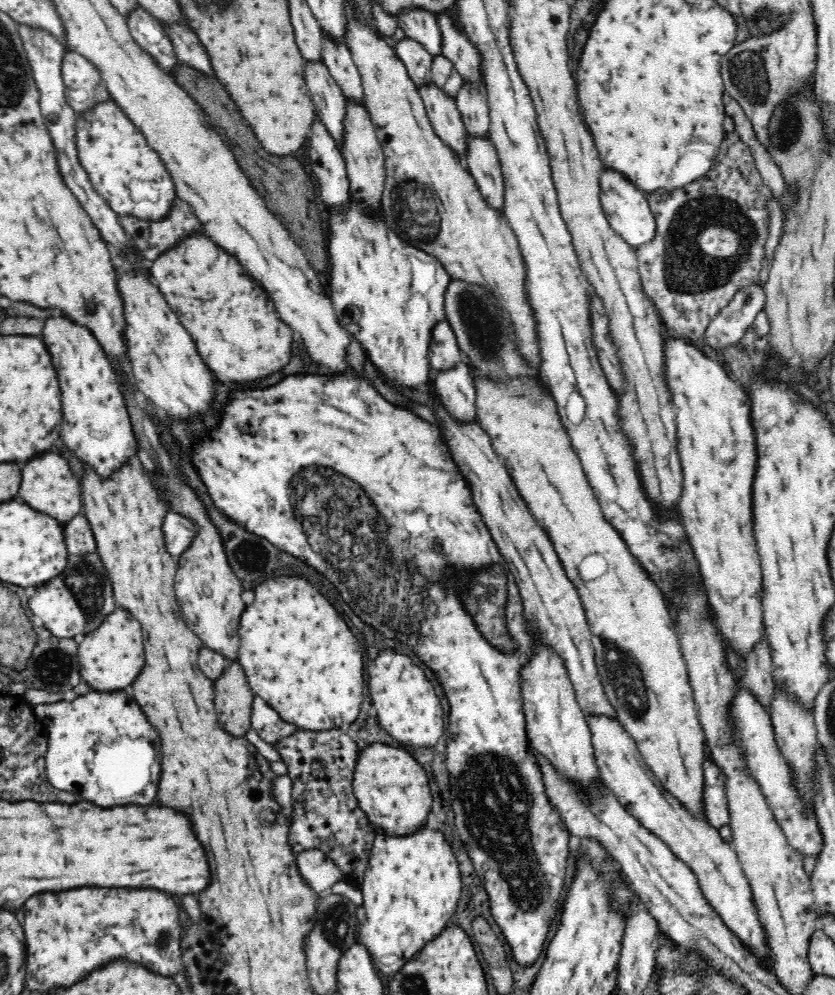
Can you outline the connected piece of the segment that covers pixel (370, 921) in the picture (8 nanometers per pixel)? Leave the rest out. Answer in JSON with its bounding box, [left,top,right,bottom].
[357,824,460,973]

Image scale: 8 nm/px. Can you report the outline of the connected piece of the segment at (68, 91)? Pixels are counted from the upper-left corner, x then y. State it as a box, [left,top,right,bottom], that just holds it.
[61,51,109,113]

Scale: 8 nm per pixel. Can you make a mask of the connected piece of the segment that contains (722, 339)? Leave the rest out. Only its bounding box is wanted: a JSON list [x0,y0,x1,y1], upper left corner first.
[704,281,766,350]

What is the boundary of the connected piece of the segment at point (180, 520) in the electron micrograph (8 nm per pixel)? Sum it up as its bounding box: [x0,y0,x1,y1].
[162,510,200,559]

